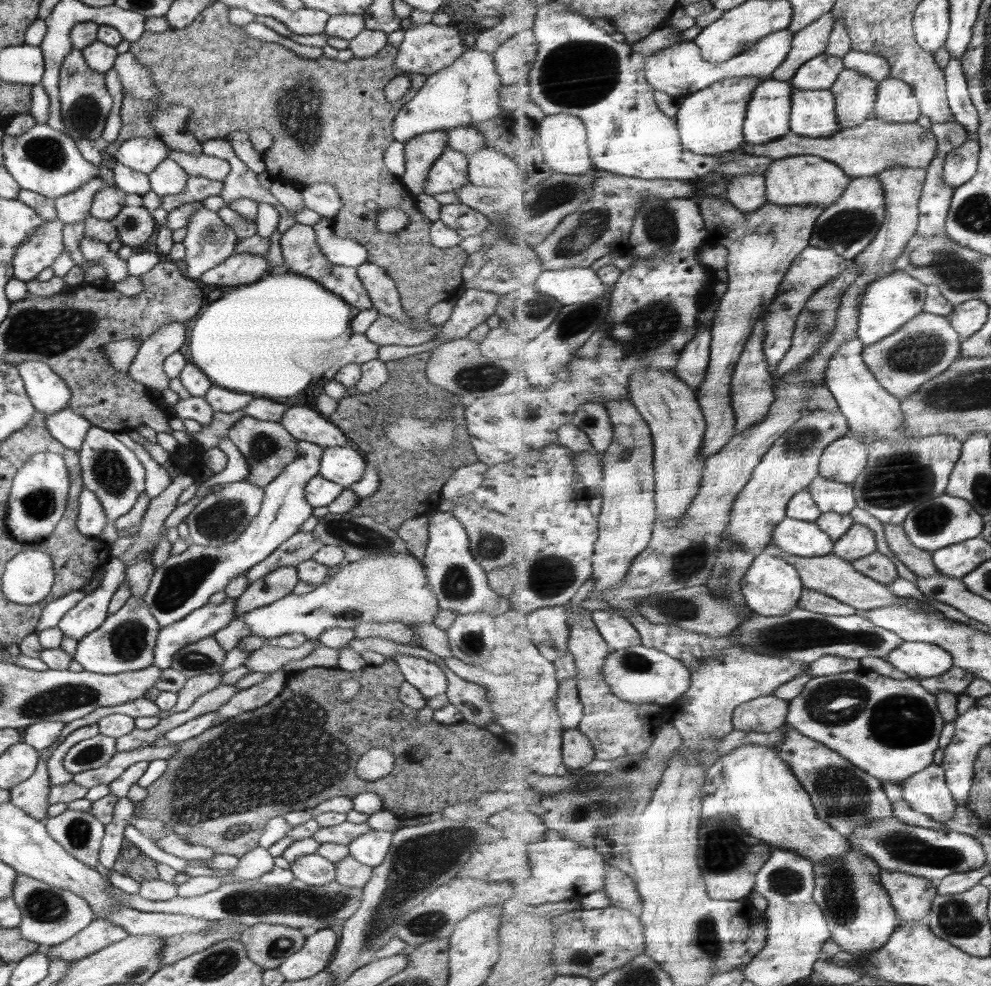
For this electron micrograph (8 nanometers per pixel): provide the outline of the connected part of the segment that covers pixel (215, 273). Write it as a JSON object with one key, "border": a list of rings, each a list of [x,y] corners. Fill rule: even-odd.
{"border":[[[241,252],[226,258],[200,277],[204,284],[210,286],[242,286],[260,280],[268,273],[268,261],[259,254]]]}

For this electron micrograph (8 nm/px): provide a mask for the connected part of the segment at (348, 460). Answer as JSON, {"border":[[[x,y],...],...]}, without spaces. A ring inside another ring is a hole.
{"border":[[[346,446],[324,448],[320,461],[319,476],[348,489],[364,475],[365,458],[357,449]]]}

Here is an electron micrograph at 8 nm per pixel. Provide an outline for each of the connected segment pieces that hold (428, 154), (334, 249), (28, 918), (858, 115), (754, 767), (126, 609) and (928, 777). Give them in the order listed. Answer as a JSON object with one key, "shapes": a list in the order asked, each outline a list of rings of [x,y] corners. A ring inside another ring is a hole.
{"shapes":[[[[445,131],[424,132],[405,143],[402,184],[415,195],[425,192],[428,173],[448,143]]],[[[322,217],[312,228],[316,231],[316,240],[322,254],[332,264],[358,268],[367,262],[368,251],[363,244],[355,240],[337,237],[334,234],[333,219]]],[[[18,875],[12,892],[14,902],[20,909],[22,920],[17,926],[22,938],[36,942],[43,949],[60,944],[86,928],[96,918],[90,903],[68,890],[54,888],[34,878]]],[[[846,69],[831,88],[837,96],[838,112],[844,129],[856,128],[877,117],[880,83],[856,69]]],[[[748,744],[720,757],[707,776],[703,796],[704,824],[718,815],[732,815],[752,837],[794,851],[815,864],[848,853],[849,838],[821,820],[813,796],[773,745]]],[[[132,595],[120,610],[112,616],[107,616],[94,632],[77,642],[73,659],[79,662],[84,670],[104,675],[142,670],[152,666],[154,647],[161,628],[148,609],[142,596]]],[[[933,764],[926,768],[925,771],[918,772],[911,779],[903,782],[905,800],[920,813],[927,814],[933,820],[946,822],[954,820],[958,816],[957,808],[961,806],[961,802],[957,800],[955,794],[950,788],[946,769],[942,764]]]]}

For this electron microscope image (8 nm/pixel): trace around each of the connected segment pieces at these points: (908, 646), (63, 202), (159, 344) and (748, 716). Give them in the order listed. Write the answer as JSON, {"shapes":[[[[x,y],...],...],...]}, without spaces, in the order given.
{"shapes":[[[[908,642],[888,658],[896,668],[914,678],[932,678],[946,674],[955,667],[954,655],[942,645]]],[[[97,175],[90,182],[83,184],[78,190],[59,196],[55,199],[57,218],[63,224],[72,224],[73,222],[85,220],[90,215],[94,195],[104,185],[106,183]]],[[[171,322],[158,327],[138,349],[129,367],[130,377],[148,390],[162,392],[169,388],[169,378],[163,365],[168,356],[179,351],[185,340],[185,330],[180,323]]],[[[766,695],[741,704],[733,718],[735,728],[746,732],[774,732],[788,723],[791,701]]]]}

